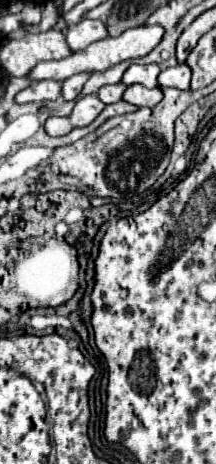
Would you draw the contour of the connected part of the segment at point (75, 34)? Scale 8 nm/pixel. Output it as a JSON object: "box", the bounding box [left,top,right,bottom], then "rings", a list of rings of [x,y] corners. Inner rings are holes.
{"box":[66,18,108,52],"rings":[[[82,18],[78,24],[68,28],[66,42],[68,42],[72,52],[78,52],[78,50],[84,50],[88,44],[92,44],[96,40],[104,40],[106,36],[108,36],[108,30],[106,30],[104,22]]]}

